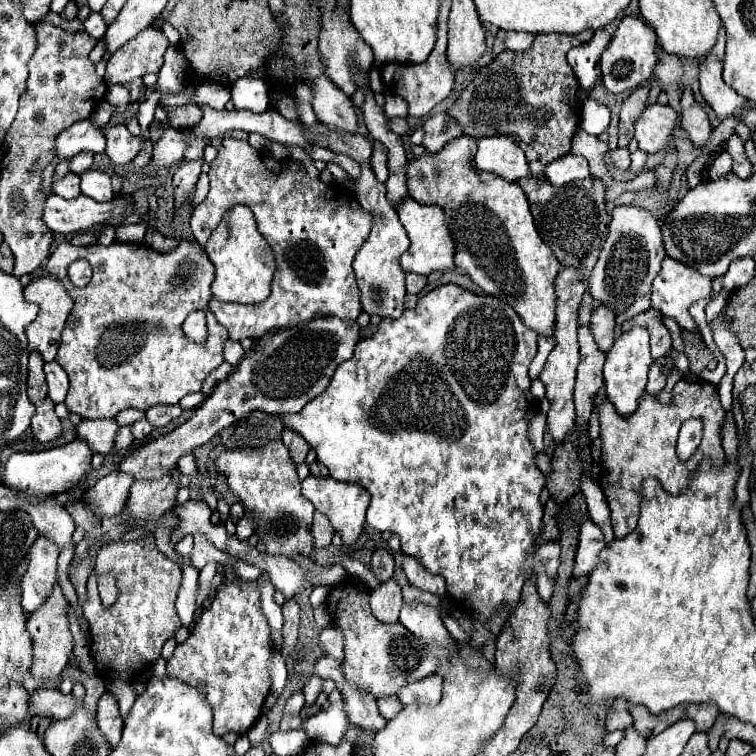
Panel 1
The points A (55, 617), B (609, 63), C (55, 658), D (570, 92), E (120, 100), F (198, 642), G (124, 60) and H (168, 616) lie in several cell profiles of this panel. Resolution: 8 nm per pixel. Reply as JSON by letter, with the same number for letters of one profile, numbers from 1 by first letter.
{"A":1,"B":2,"C":1,"D":3,"E":4,"F":5,"G":6,"H":7}

